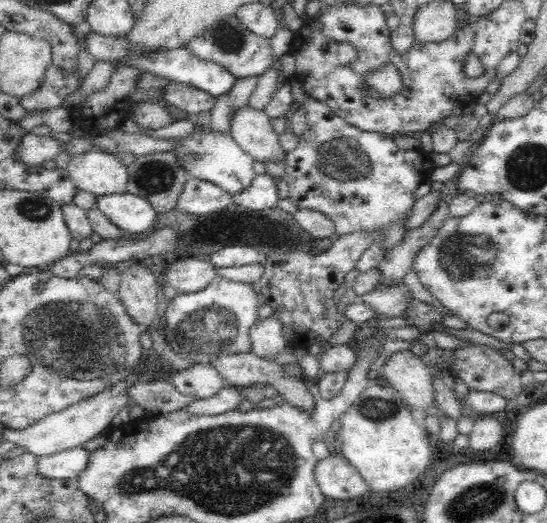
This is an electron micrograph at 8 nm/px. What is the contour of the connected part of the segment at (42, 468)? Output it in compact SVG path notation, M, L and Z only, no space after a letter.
M82 446L50 455L37 457L39 473L53 480L77 479L89 462L89 452Z

